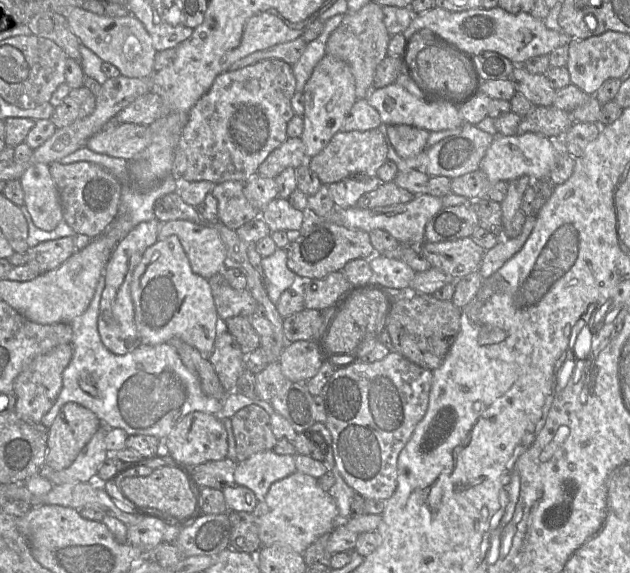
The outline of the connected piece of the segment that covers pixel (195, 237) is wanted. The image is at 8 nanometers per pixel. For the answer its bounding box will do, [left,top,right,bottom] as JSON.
[158,220,226,279]

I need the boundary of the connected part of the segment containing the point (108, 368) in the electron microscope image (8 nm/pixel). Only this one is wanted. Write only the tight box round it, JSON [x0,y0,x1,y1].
[40,272,223,439]

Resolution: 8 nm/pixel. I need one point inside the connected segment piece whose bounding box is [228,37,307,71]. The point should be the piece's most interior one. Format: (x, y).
(290, 52)

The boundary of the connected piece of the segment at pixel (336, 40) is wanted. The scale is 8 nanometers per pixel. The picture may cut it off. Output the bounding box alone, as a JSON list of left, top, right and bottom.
[326,1,391,99]

